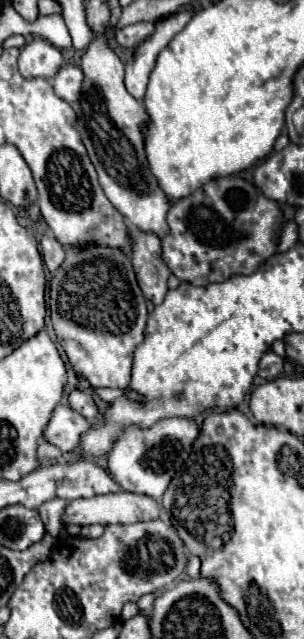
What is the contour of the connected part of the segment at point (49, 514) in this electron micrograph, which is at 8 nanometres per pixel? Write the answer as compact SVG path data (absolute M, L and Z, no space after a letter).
M52 498L52 502L44 502L38 512L40 512L40 518L46 522L46 528L48 530L62 530L64 524L60 522L60 516L66 508L66 502L62 498Z

